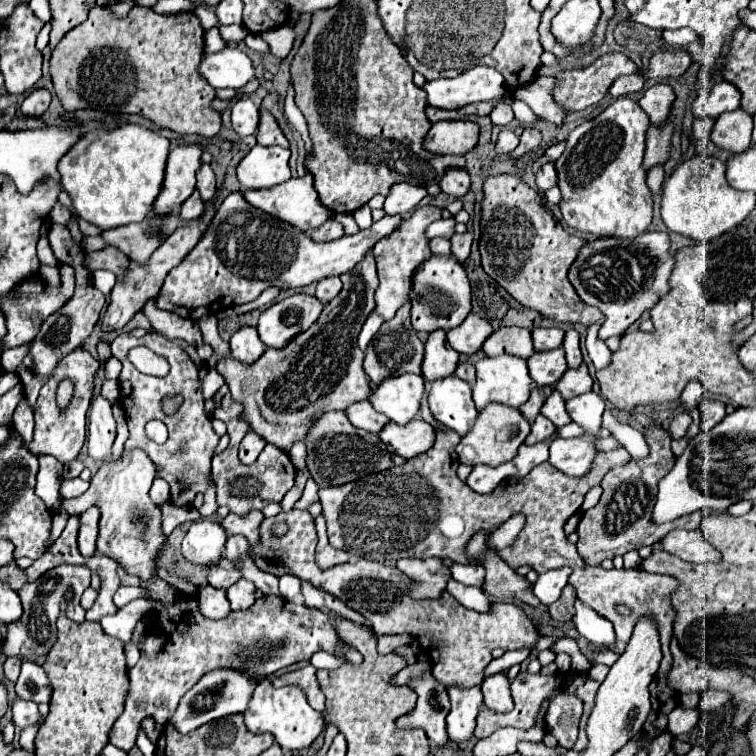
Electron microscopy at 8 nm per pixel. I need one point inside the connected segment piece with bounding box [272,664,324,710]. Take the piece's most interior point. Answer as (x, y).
(305, 677)

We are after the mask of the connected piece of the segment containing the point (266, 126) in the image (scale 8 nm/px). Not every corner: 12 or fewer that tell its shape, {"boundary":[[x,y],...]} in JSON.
{"boundary":[[260,110],[258,144],[288,148],[278,122]]}

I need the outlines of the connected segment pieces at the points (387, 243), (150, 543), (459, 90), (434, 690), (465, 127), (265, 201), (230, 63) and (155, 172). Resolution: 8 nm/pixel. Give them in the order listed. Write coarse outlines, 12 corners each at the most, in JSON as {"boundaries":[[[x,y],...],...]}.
{"boundaries":[[[416,208],[374,246],[376,312],[410,302],[412,274],[432,256],[424,230],[442,210]],[[142,450],[62,506],[96,506],[96,550],[142,582],[168,546]],[[490,66],[422,86],[426,104],[462,108],[508,92]],[[410,680],[418,694],[410,726],[446,744],[448,692],[438,680]],[[440,120],[424,136],[430,154],[464,156],[478,142],[470,120]],[[310,174],[244,190],[254,208],[304,232],[330,218]],[[236,50],[204,52],[198,74],[212,88],[240,90],[254,78]],[[138,124],[90,130],[60,160],[78,216],[142,222],[170,142]]]}

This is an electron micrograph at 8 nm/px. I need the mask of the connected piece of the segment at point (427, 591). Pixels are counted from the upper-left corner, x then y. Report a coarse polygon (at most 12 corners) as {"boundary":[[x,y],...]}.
{"boundary":[[402,558],[408,596],[438,600],[450,570],[436,558]]}

